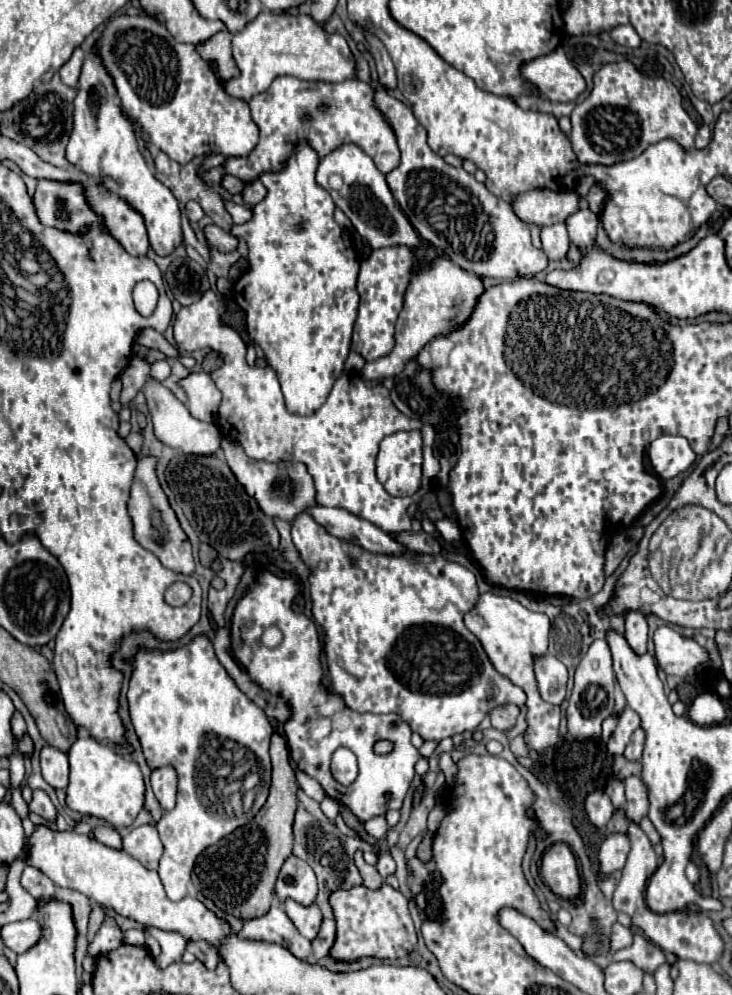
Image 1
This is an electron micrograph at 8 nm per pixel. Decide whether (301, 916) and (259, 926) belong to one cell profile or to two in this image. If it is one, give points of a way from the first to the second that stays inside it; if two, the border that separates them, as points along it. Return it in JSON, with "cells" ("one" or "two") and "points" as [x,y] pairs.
{"cells":"two","points":[[284,906],[288,917],[296,926],[296,929],[311,942]]}

